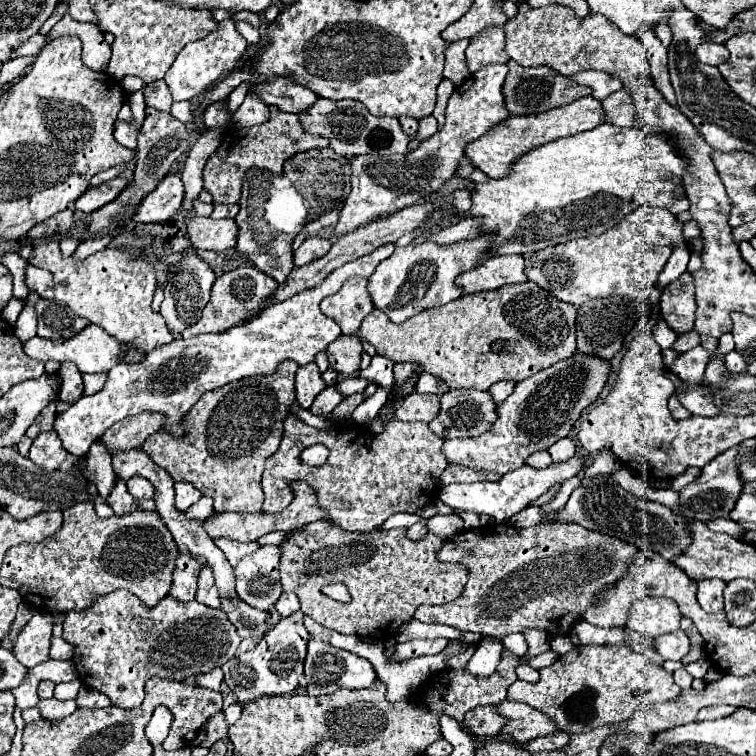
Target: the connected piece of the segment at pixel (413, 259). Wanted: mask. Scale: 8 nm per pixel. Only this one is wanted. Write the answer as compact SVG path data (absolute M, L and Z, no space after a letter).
M477 236L473 240L463 240L453 246L437 246L433 242L423 244L407 244L403 248L395 248L393 256L383 260L375 274L369 278L367 290L371 294L371 302L377 310L383 310L391 322L401 324L407 318L419 314L427 308L443 306L451 300L461 296L461 290L455 286L455 278L471 270L473 266L481 264L489 258L489 244L491 240L485 236Z

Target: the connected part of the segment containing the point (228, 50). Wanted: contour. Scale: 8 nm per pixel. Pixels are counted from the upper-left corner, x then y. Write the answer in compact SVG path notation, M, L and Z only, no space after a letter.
M225 18L223 22L219 22L219 26L213 30L213 34L207 34L203 40L195 40L191 44L187 44L179 52L173 66L167 70L167 74L163 78L171 90L173 100L177 100L177 102L193 100L193 98L201 96L207 88L211 88L221 78L221 74L225 76L237 68L237 62L241 60L245 48L247 48L247 42L243 36L237 34L231 18Z

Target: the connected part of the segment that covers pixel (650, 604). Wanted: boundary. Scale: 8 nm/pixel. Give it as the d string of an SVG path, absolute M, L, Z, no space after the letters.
M643 598L631 604L627 626L643 636L661 636L679 630L681 612L669 598Z

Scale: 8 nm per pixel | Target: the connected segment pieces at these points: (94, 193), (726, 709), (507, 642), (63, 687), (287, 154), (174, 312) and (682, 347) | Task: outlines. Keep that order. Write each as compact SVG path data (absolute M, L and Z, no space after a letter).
M119 176L119 178L111 180L111 182L105 182L99 188L91 188L75 202L75 208L85 212L85 214L91 214L91 212L99 210L101 206L105 206L107 202L113 202L123 192L125 186L127 186L127 180Z
M707 706L703 710L699 710L697 720L717 720L717 718L725 718L731 712L735 712L735 706Z
M521 632L519 634L511 634L511 636L505 636L501 642L503 642L503 646L507 650L511 650L513 654L517 654L519 658L525 656L525 638L523 638Z
M73 680L73 682L67 682L67 684L57 684L55 686L55 698L57 700L73 700L77 696L79 688L81 688L79 680Z
M271 106L271 120L261 126L251 128L229 128L223 136L221 146L217 152L207 160L203 170L205 188L211 192L213 202L217 204L237 204L241 198L241 182L247 170L261 168L269 170L273 174L283 172L283 162L299 152L311 150L311 148L325 148L329 146L327 138L313 136L305 132L305 128L299 122L297 114L285 114L277 106Z
M193 250L183 252L181 262L169 267L167 278L169 278L169 284L165 286L165 300L161 304L161 316L165 318L171 334L179 338L187 326L193 326L201 318L201 312L209 302L209 292L216 278L213 270L201 258L197 258Z
M697 332L679 334L677 342L673 344L673 350L675 350L677 354L683 354L685 350L691 350L691 348L695 348L695 346L699 346L699 334L697 334Z

